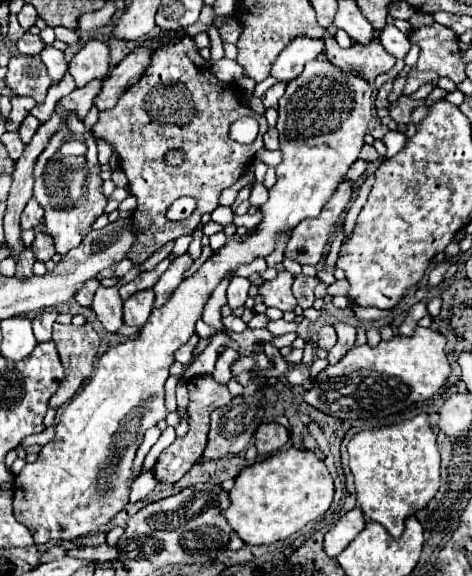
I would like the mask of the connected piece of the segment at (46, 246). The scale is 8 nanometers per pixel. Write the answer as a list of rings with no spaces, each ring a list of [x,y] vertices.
[[[36,232],[36,238],[34,238],[34,242],[32,242],[32,252],[34,252],[36,260],[48,262],[48,260],[56,254],[52,236],[46,234],[46,232]]]

